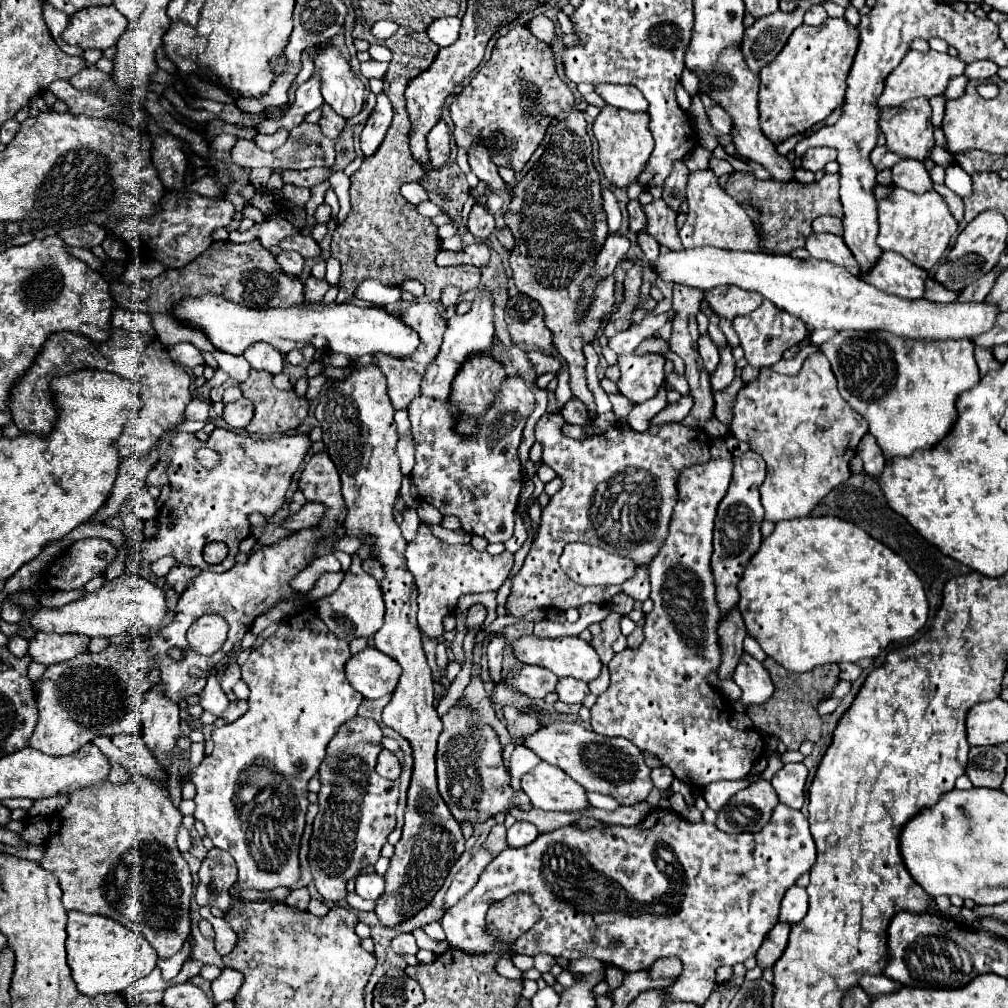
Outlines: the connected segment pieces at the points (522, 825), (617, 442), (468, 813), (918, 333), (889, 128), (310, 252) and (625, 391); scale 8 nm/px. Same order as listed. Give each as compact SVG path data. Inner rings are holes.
M515 822L511 828L507 828L507 844L509 848L519 848L531 844L539 836L537 828L531 822Z
M543 414L535 426L535 438L543 446L543 458L549 468L557 472L557 476L563 480L563 488L549 500L549 504L543 508L537 538L533 540L533 546L529 550L529 556L525 558L523 568L511 582L511 594L507 596L507 610L509 614L521 618L529 610L535 608L553 608L565 612L573 606L583 606L587 602L591 604L609 604L609 600L617 592L625 592L633 600L645 602L649 598L649 576L645 566L653 560L653 556L659 552L659 546L667 538L669 520L673 514L673 506L677 504L677 476L679 470L685 466L707 462L711 440L703 430L693 430L683 426L681 422L667 422L661 426L649 426L645 432L635 432L627 424L619 424L619 428L613 428L611 432L605 432L601 436L591 436L589 440L573 440L561 434L561 426L565 424L561 414ZM569 542L585 542L595 544L601 548L617 548L619 556L631 558L639 568L637 574L623 582L621 586L579 586L575 584L559 566L559 556Z
M463 698L459 700L459 704L451 706L447 714L441 716L441 720L443 732L439 736L435 754L437 786L453 818L459 820L459 824L479 824L499 812L509 812L513 804L519 804L523 800L523 792L511 788L511 774L509 768L503 764L503 748L495 730L475 718Z
M701 246L659 254L659 258L649 262L649 266L663 282L699 288L703 292L715 286L737 286L749 292L759 292L777 308L801 318L807 326L829 328L835 332L887 330L895 336L913 340L973 340L975 336L991 330L999 314L997 306L987 302L933 304L927 300L903 300L877 290L841 266L815 258L799 260L793 256L771 256L767 252L741 252Z
M915 98L899 108L883 110L879 128L887 138L887 148L901 158L929 158L929 152L935 146L929 116L931 106L927 98Z
M295 234L291 238L285 238L283 242L279 242L279 248L281 250L295 250L303 258L319 258L319 254L321 254L319 244L311 236L303 236L303 234Z
M661 354L619 356L619 394L629 398L631 402L645 402L653 398L663 384L663 364L665 358Z

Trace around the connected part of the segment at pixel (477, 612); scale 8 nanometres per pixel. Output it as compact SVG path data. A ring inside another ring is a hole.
M483 604L471 606L469 612L467 612L467 626L469 626L469 628L481 626L483 620L485 620L485 616L487 616L487 612L485 612L485 606L483 606Z

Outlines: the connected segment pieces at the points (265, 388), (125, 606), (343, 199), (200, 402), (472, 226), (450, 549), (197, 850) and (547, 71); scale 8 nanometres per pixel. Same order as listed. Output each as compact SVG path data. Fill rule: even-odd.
M251 370L249 378L245 382L241 382L239 386L241 386L243 396L253 400L253 406L255 406L255 416L245 428L249 434L263 434L263 436L285 434L287 430L297 428L305 420L305 416L309 412L309 400L299 398L293 390L277 390L273 386L273 374L269 374L269 372Z
M123 574L117 580L105 582L97 592L85 592L81 600L69 602L59 608L41 608L37 610L29 624L35 632L57 632L57 634L85 634L85 636L119 636L131 626L159 626L167 612L167 600L161 588L153 582L143 580L141 576Z
M339 170L332 174L329 178L329 182L334 192L336 193L340 205L340 211L338 213L338 224L341 224L350 212L350 177L348 177L342 170Z
M193 398L187 404L187 410L183 414L183 422L185 420L207 420L207 412L209 412L209 402L203 398Z
M475 204L469 212L469 218L467 218L467 230L479 240L487 240L489 234L495 230L493 214L487 208Z
M427 524L419 526L415 540L407 544L405 556L419 592L417 622L429 638L439 638L443 634L443 618L457 606L459 596L473 592L497 592L513 568L511 552L505 550L501 556L491 556L469 544L445 544L431 534Z
M191 828L189 834L191 834L191 842L193 842L193 846L189 848L189 854L195 856L197 860L203 860L203 858L207 856L207 850L205 850L205 846L203 846L203 842L201 842L201 838L199 838L199 834L197 834L197 830Z
M515 26L509 34L497 40L489 62L481 66L481 70L471 78L471 82L465 88L461 88L461 92L453 98L449 112L455 124L453 136L459 146L469 148L481 138L485 140L491 152L491 158L497 166L511 166L515 172L521 172L525 162L533 156L533 152L541 144L551 120L557 118L563 110L573 108L573 104L575 100L571 90L557 76L555 54L551 46L537 40L525 26Z

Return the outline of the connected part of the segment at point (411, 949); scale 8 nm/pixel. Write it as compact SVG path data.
M399 934L399 936L393 940L393 950L395 950L397 954L417 954L417 952L419 952L419 946L415 944L413 934Z

